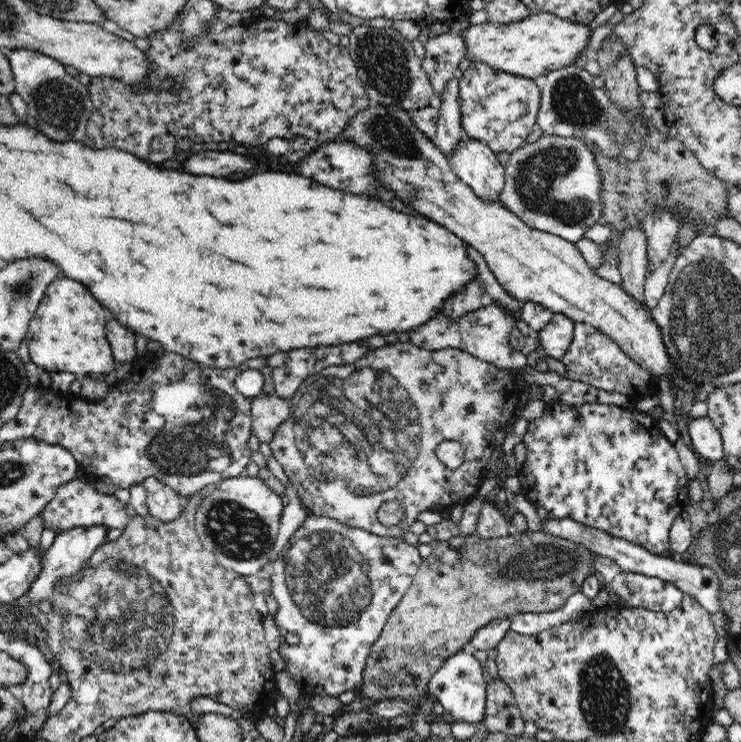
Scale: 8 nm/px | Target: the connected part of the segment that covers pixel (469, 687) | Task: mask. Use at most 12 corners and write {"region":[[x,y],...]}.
{"region":[[467,648],[427,684],[453,721],[482,724],[487,683]]}

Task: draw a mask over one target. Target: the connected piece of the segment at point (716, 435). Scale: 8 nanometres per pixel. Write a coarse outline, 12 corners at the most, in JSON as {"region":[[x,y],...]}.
{"region":[[710,417],[689,418],[696,454],[724,459],[722,437]]}

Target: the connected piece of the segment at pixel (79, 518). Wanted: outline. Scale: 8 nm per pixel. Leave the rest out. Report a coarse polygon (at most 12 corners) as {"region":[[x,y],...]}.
{"region":[[84,479],[56,491],[44,528],[123,529],[126,504]]}

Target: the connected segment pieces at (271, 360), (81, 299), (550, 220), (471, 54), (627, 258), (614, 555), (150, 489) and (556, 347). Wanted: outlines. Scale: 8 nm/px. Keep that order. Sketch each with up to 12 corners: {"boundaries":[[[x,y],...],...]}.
{"boundaries":[[[366,340],[267,357],[275,394],[296,388],[330,366],[356,363]],[[59,276],[29,320],[31,361],[78,377],[115,368],[106,308]],[[543,135],[504,166],[499,200],[576,243],[602,216],[578,137]],[[539,11],[470,23],[466,57],[534,79],[574,65],[587,24]],[[643,228],[617,242],[620,286],[644,305],[648,239]],[[542,514],[548,534],[583,544],[623,572],[672,582],[709,614],[721,582],[710,568],[652,554],[572,519]],[[154,477],[142,485],[146,506],[156,520],[182,514],[181,497]],[[563,314],[537,332],[539,346],[560,360],[575,323]]]}

